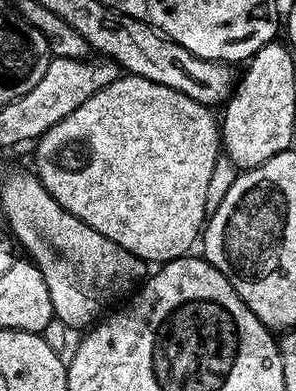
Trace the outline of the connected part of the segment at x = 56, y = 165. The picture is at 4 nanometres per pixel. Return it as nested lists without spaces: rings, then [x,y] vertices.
[[[123,74],[36,140],[33,174],[65,211],[137,259],[150,265],[182,259],[195,250],[204,230],[208,180],[220,157],[220,123],[210,111],[207,104],[168,89],[168,85]]]

